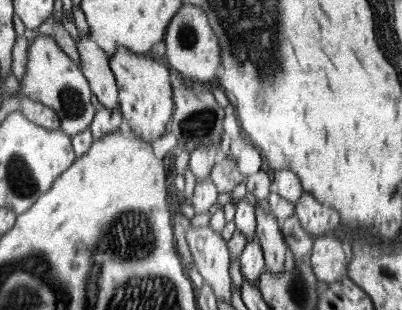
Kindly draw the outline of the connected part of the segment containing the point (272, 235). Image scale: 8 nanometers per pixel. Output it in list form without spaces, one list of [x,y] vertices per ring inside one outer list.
[[[260,207],[256,208],[255,216],[257,219],[255,234],[264,250],[265,270],[272,273],[283,272],[288,246],[280,233],[280,222],[276,221],[276,216],[272,212],[268,213]]]

